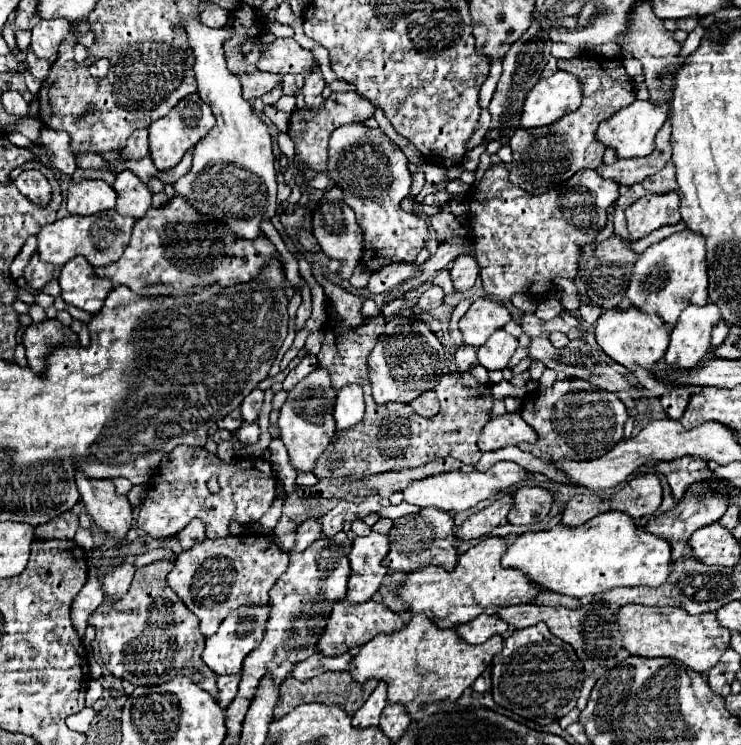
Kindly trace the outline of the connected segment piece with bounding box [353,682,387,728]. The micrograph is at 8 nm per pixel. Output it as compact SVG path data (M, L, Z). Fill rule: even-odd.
M379 682L379 686L369 696L369 700L353 716L353 726L355 728L377 726L379 724L379 716L381 716L381 712L383 712L385 706L387 706L387 684Z

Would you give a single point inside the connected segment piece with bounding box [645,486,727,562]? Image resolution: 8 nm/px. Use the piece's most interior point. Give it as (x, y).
(703, 505)

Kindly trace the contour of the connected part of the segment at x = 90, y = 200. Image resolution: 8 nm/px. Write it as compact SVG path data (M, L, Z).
M83 180L77 184L73 182L69 186L67 210L69 214L89 216L103 210L113 210L115 200L117 200L115 190L103 180Z

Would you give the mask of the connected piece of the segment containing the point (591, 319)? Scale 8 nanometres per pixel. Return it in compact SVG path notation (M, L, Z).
M594 303L582 304L579 307L583 320L591 325L595 324L603 309Z

